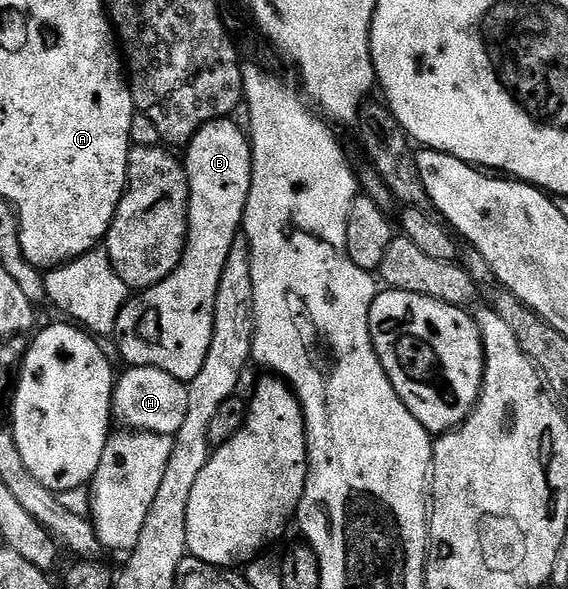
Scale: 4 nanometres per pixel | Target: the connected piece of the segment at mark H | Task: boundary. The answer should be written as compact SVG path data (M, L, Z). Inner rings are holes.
M153 367L124 368L124 373L118 374L115 383L115 396L113 398L113 413L116 418L124 421L126 428L131 431L139 430L147 433L163 433L173 435L185 423L185 411L189 411L189 395L187 385L178 381L173 375L169 375L160 369Z

